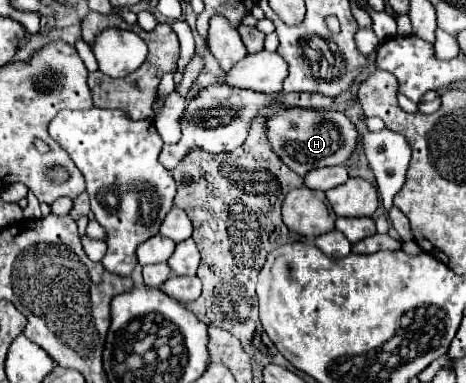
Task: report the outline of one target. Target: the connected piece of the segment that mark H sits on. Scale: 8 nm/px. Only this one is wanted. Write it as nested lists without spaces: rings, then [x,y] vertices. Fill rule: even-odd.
[[[273,105],[267,117],[267,135],[273,151],[289,165],[295,173],[305,177],[309,171],[329,165],[343,165],[355,151],[359,143],[357,127],[339,111],[315,111]]]

